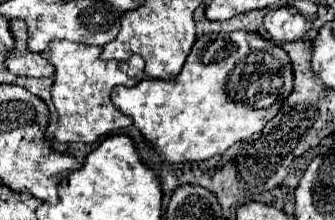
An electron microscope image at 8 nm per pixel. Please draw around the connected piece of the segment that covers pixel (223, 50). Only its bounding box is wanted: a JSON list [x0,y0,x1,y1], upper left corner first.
[111,31,293,163]

